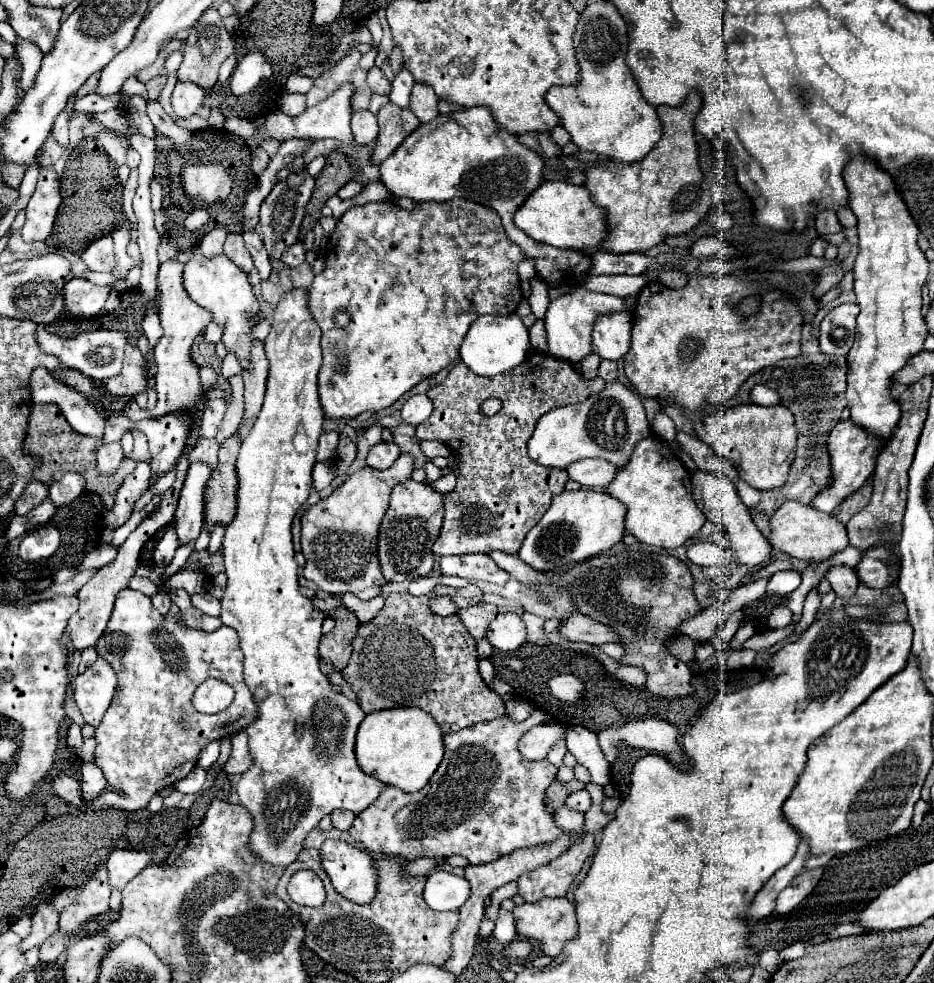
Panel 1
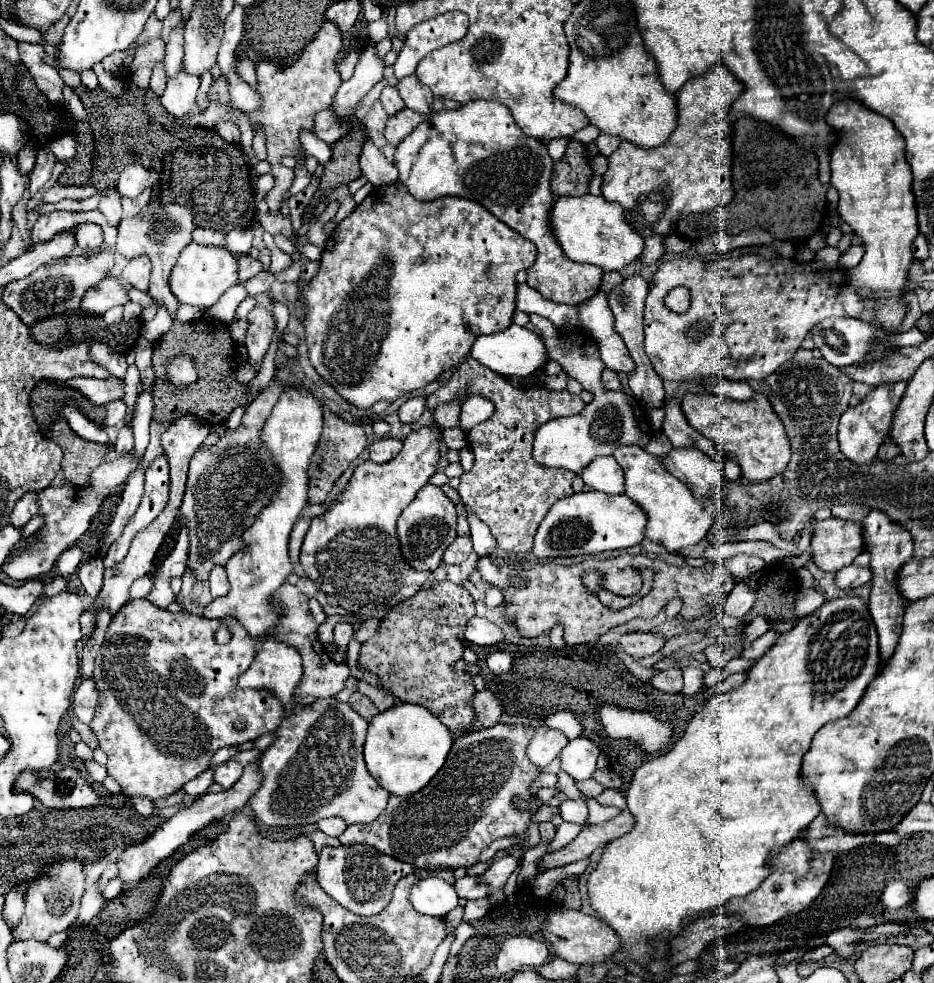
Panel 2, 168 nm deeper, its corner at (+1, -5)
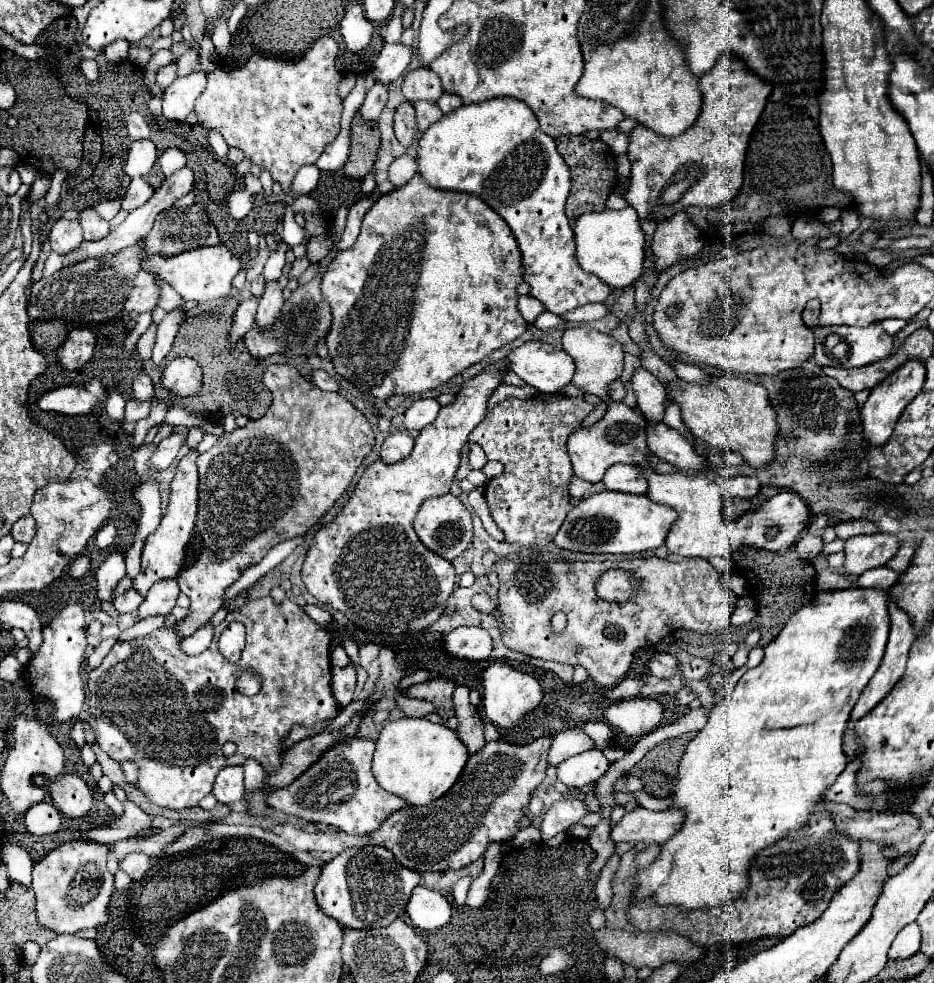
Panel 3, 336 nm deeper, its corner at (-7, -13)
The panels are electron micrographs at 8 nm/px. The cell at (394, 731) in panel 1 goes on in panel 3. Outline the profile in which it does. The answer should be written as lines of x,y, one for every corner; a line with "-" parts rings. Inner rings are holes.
403,717
397,721
389,721
383,727
383,731
377,739
377,749
375,749
375,757
373,757
373,775
383,789
399,795
409,805
427,805
427,803
443,797
455,785
467,759
469,759
469,751
453,729
439,725
439,723
431,723
429,719

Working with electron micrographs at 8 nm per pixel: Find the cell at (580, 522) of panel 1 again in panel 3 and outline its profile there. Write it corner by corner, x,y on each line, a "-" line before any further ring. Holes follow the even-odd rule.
605,489
583,499
569,511
561,531
555,535
555,543
557,547
581,553
641,553
661,547
675,521
677,513
671,511
671,507
651,501
647,495
629,495

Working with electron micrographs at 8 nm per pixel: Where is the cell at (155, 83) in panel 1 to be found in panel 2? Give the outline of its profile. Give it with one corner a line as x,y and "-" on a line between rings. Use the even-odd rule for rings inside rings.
157,63
157,67
153,69
153,75
151,75
151,85
149,85
149,89
151,89
155,95
163,95
165,83
167,83
167,77
165,77
163,63

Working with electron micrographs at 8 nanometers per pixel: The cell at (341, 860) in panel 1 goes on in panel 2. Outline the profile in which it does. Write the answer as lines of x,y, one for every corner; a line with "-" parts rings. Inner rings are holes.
351,845
351,847
323,847
317,863
317,881
327,895
331,895
339,905
347,911
359,915
375,915
387,907
391,901
391,891
395,883
413,873
415,869
409,863
387,857
373,847
367,845

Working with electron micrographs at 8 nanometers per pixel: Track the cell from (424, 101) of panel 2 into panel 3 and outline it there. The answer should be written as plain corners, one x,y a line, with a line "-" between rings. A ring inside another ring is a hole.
425,67
413,69
403,79
403,95
411,103
415,103
419,99
437,101
441,97
441,93
443,93
441,79
431,69
425,69

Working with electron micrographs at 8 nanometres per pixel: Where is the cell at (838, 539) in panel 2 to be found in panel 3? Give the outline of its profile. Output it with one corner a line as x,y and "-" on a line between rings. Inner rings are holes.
857,535
845,541
845,569
851,575
861,575
867,569
887,565
899,551
901,541
895,535

